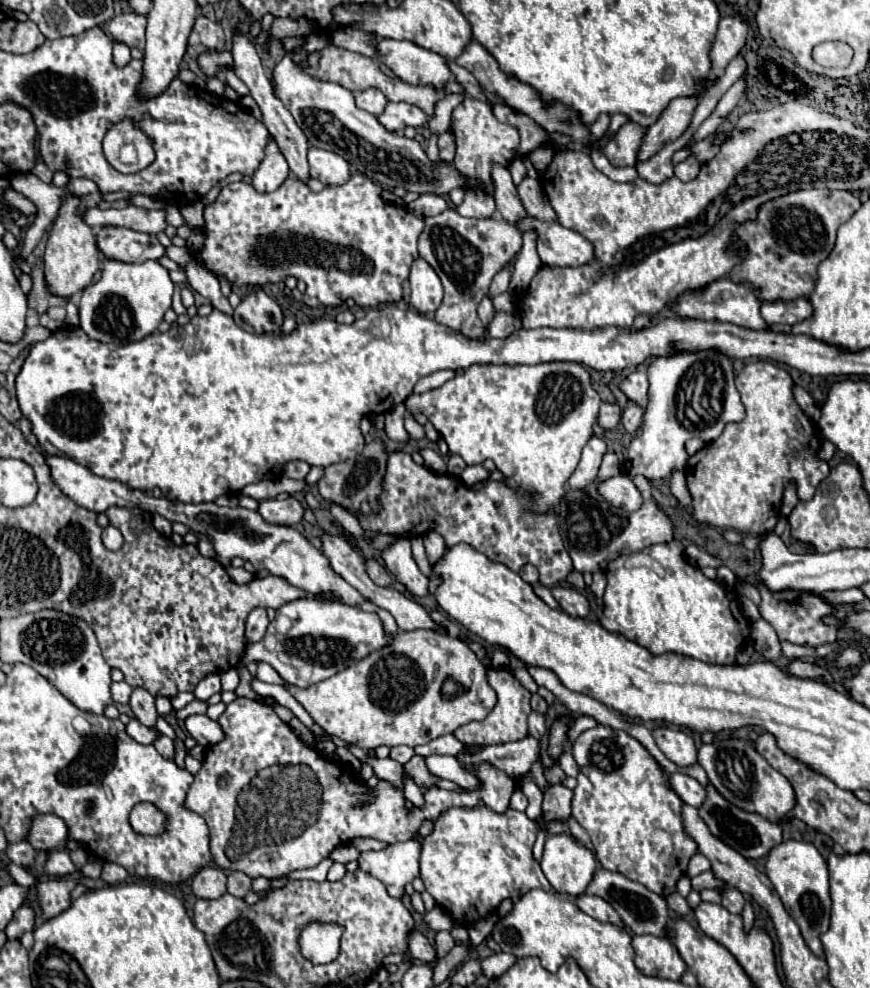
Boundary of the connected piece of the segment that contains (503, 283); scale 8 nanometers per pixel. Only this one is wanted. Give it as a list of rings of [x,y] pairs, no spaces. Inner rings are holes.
[[[508,267],[508,269],[500,271],[500,273],[494,277],[494,281],[492,281],[492,285],[490,285],[490,293],[488,293],[488,297],[490,297],[490,299],[494,299],[496,295],[500,295],[500,293],[504,293],[504,291],[508,289],[510,273],[512,273],[512,267]]]

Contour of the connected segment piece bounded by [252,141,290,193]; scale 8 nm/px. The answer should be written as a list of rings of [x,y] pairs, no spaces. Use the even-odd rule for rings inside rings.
[[[270,141],[260,167],[252,175],[252,187],[256,187],[256,191],[260,191],[260,193],[276,191],[286,181],[288,173],[290,173],[290,169],[288,169],[284,155],[280,153],[278,145],[274,141]]]

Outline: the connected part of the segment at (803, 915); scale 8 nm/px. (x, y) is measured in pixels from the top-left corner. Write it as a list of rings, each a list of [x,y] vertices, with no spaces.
[[[782,841],[776,845],[768,857],[766,857],[766,875],[772,881],[776,893],[780,895],[786,911],[792,915],[796,925],[802,931],[802,937],[808,945],[808,949],[822,957],[822,943],[820,935],[828,931],[830,925],[830,893],[828,893],[828,865],[824,857],[818,853],[814,843],[806,841]]]

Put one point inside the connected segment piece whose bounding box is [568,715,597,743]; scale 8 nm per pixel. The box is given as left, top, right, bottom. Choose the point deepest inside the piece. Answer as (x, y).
(584, 722)

